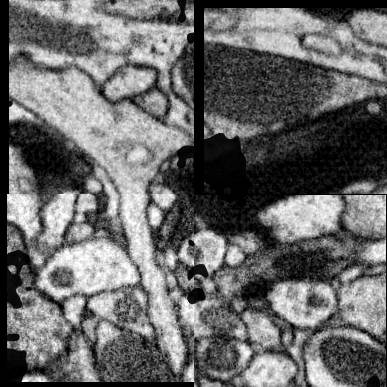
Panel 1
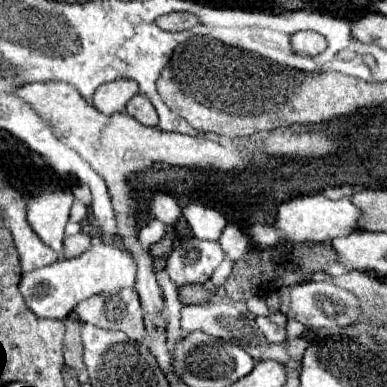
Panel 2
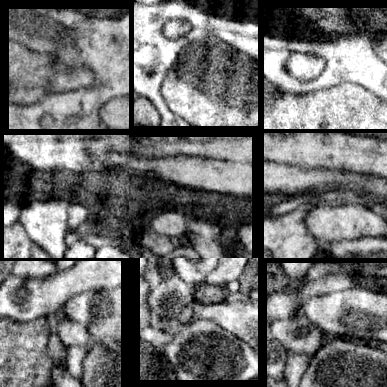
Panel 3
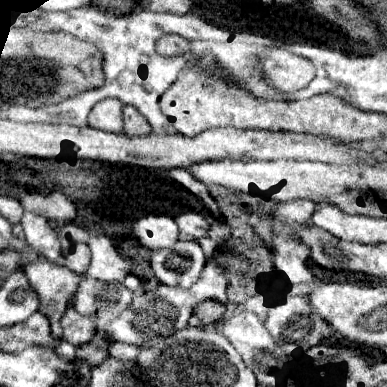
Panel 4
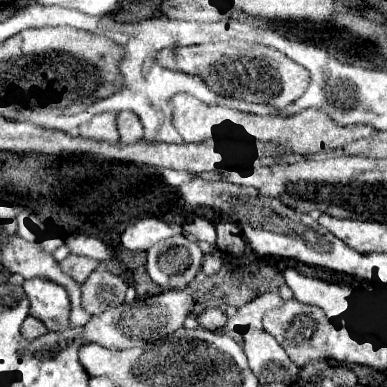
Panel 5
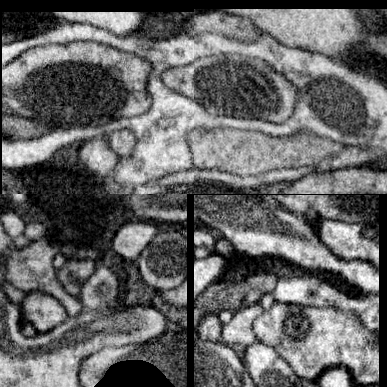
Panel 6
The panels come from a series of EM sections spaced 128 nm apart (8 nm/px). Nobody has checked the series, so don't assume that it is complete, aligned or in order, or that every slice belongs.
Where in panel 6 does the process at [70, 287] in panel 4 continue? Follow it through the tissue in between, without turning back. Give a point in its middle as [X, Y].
[45, 312]

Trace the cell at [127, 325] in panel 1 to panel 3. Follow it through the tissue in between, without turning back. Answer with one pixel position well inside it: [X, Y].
[106, 314]

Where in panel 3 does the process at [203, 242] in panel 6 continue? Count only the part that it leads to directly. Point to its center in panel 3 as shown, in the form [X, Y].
[172, 224]

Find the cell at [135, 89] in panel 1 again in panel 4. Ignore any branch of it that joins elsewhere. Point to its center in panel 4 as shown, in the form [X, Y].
[107, 116]

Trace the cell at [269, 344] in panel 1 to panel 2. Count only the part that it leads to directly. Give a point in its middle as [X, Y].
[275, 334]

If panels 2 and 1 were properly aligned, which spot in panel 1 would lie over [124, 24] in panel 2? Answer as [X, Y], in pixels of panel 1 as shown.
[133, 24]

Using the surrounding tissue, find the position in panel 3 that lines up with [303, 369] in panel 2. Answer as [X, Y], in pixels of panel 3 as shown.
[312, 373]

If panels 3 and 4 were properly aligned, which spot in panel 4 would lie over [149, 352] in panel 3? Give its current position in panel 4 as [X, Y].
[139, 360]

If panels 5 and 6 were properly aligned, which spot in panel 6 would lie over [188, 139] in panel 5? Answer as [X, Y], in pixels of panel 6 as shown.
[190, 150]

